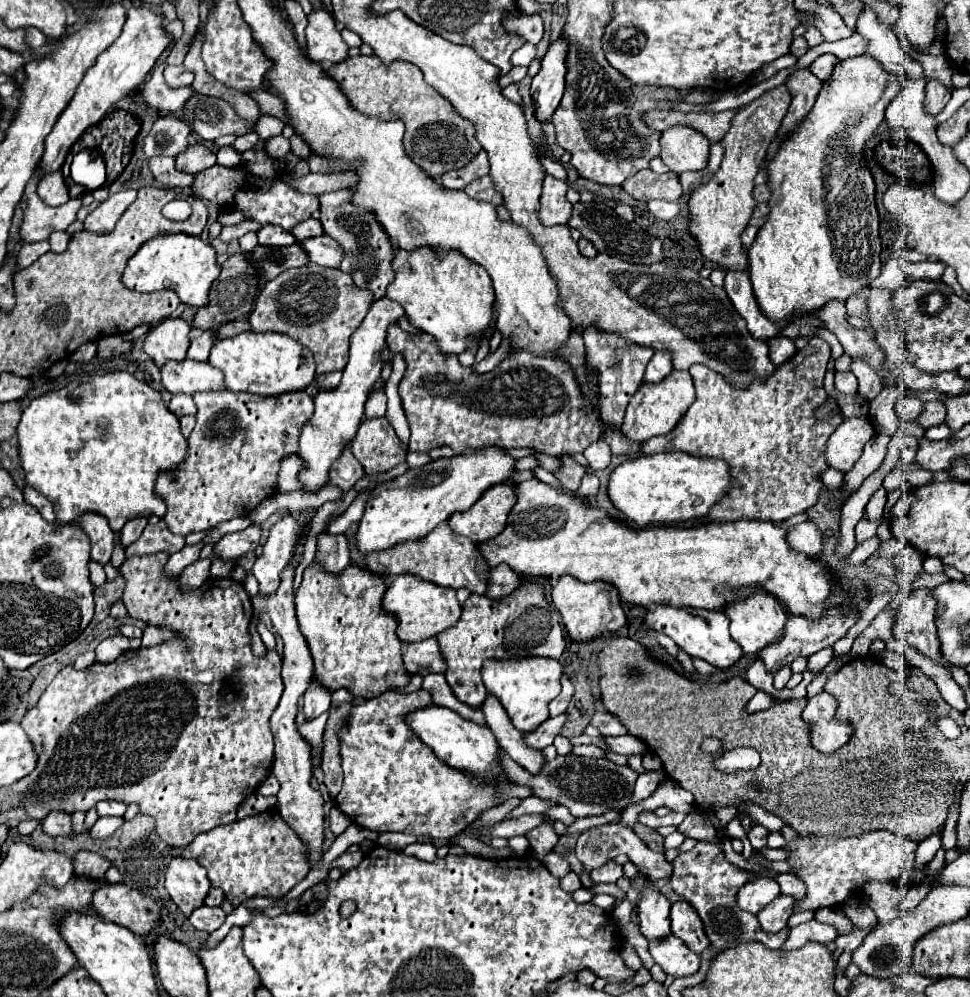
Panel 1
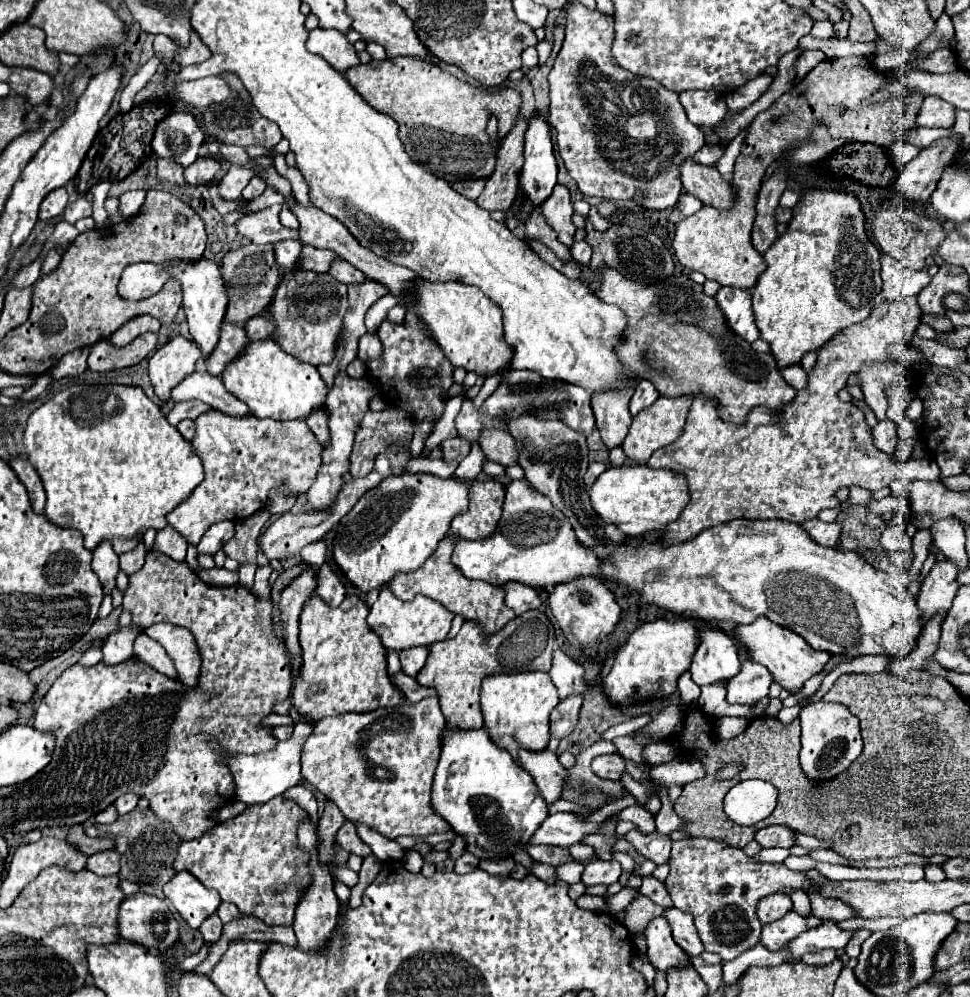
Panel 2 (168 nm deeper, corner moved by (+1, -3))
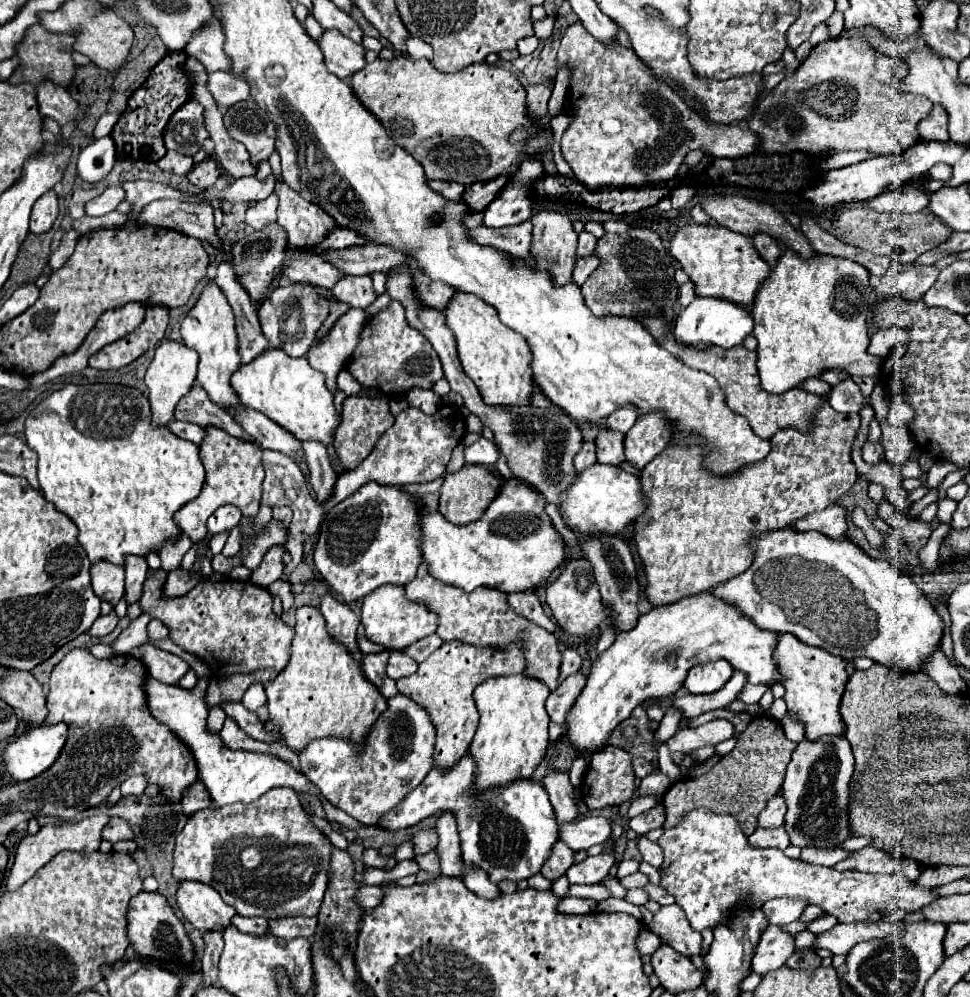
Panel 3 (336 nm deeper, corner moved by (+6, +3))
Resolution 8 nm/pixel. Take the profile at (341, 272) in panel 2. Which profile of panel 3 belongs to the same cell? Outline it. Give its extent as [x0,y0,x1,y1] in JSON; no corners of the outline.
[332,276,378,310]

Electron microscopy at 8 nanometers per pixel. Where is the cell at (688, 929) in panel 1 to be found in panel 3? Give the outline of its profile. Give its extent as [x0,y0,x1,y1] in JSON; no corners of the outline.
[648,904,702,958]

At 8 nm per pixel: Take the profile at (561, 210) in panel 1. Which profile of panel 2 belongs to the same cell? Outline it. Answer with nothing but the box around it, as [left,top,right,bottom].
[541,184,575,246]

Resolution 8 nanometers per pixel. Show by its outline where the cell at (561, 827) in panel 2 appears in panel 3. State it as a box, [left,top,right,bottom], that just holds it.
[560,816,612,852]

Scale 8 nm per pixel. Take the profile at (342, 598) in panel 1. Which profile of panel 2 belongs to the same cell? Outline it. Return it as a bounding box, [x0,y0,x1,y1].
[291,594,401,722]

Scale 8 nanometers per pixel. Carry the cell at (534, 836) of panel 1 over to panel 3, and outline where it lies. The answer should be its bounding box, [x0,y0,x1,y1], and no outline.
[542,842,574,880]

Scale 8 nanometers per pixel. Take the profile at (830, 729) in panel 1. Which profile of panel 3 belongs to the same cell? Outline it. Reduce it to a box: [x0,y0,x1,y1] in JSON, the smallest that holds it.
[782,736,854,848]

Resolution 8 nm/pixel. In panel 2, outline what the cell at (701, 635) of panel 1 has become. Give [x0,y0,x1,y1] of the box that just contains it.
[689,626,739,686]

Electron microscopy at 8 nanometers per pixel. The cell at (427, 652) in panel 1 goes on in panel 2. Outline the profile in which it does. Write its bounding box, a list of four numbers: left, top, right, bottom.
[399,646,427,678]

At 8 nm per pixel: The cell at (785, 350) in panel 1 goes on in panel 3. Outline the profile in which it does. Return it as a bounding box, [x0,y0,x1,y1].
[802,380,832,396]

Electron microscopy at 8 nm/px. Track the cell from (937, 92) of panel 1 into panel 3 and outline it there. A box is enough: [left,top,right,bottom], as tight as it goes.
[918,104,948,142]

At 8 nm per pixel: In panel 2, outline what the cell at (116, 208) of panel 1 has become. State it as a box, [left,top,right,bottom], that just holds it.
[119,190,145,218]

